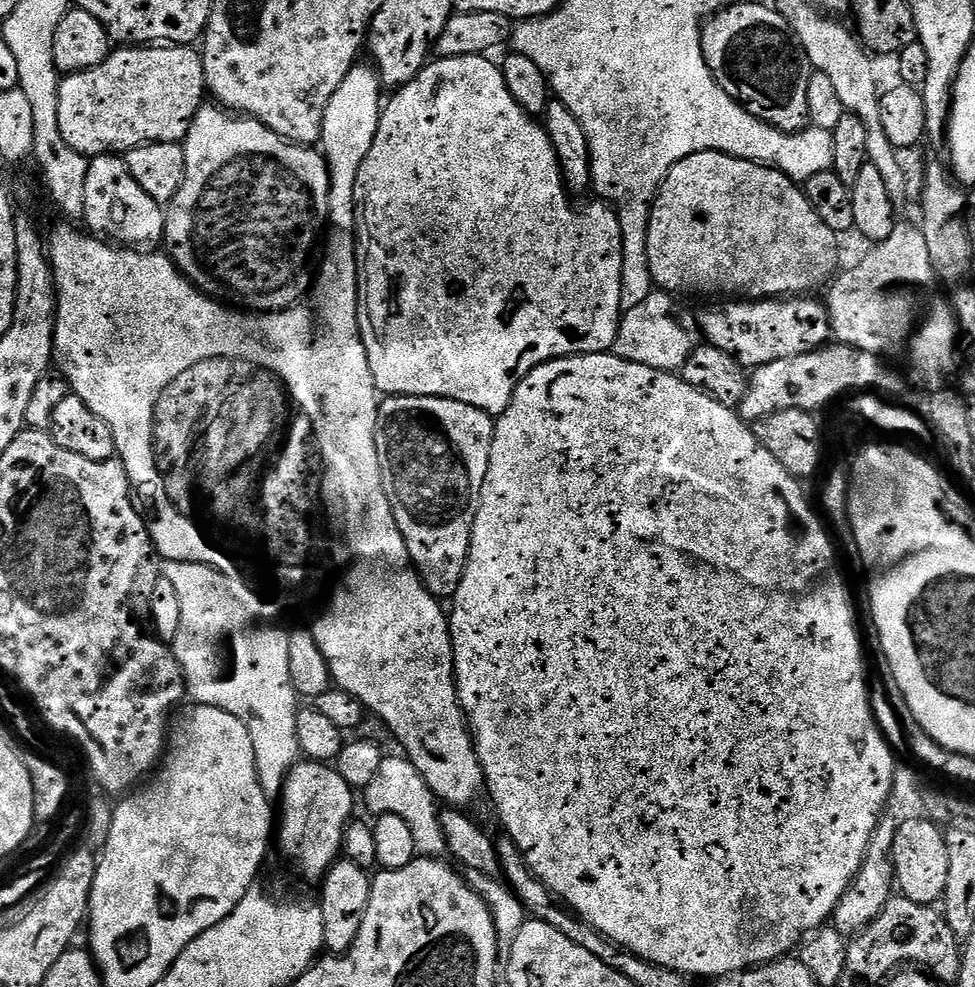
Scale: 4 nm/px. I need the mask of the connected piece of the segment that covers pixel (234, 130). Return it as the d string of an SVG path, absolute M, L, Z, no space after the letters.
M219 106L200 108L182 143L186 154L186 178L182 182L182 190L178 190L176 197L166 206L163 239L163 243L168 244L167 255L171 256L180 273L213 300L219 300L229 306L239 306L252 314L285 312L288 308L301 303L311 293L316 283L318 265L322 260L322 249L326 244L326 233L330 228L332 215L330 174L328 164L324 161L323 151L307 144L294 144L286 137L271 132L262 122L233 114Z

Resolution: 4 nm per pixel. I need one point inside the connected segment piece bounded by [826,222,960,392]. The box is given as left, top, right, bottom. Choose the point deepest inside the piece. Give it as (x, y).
(890, 303)

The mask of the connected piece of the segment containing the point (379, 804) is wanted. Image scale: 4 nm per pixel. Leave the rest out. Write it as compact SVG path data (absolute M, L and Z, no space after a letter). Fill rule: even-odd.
M403 754L385 755L382 766L378 766L376 777L370 781L370 786L362 790L364 804L373 812L373 817L393 816L406 826L410 826L410 834L414 838L416 855L420 858L440 858L448 851L446 838L442 834L442 822L440 814L441 805L436 795L430 790L426 778L418 774L418 770Z

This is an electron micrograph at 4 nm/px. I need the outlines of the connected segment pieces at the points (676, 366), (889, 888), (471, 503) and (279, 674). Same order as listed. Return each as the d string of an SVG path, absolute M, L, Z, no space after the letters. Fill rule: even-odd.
M654 290L646 302L621 315L618 334L611 346L613 355L632 364L650 366L651 369L677 373L684 361L700 343L699 333L676 320L675 297L663 290Z
M881 819L880 825L874 830L872 841L866 850L858 874L852 879L852 884L840 899L840 904L834 913L834 926L845 938L853 938L864 933L880 917L882 910L886 910L888 901L894 895L897 879L892 851L894 850L896 829L892 823Z
M389 396L379 401L376 445L386 498L390 502L394 522L398 522L398 530L402 530L412 567L420 575L424 587L437 598L455 596L464 577L482 482L486 482L486 470L490 466L490 446L495 429L493 417L487 412L450 398Z
M161 559L159 565L163 580L174 585L182 610L182 626L178 626L174 651L184 671L187 695L195 703L226 710L226 714L234 714L234 718L244 722L250 742L254 742L258 782L267 796L279 797L284 791L284 779L288 777L288 772L301 759L296 733L298 697L290 678L289 629L280 625L275 606L267 604L263 600L265 597L243 580L230 578L205 564Z

